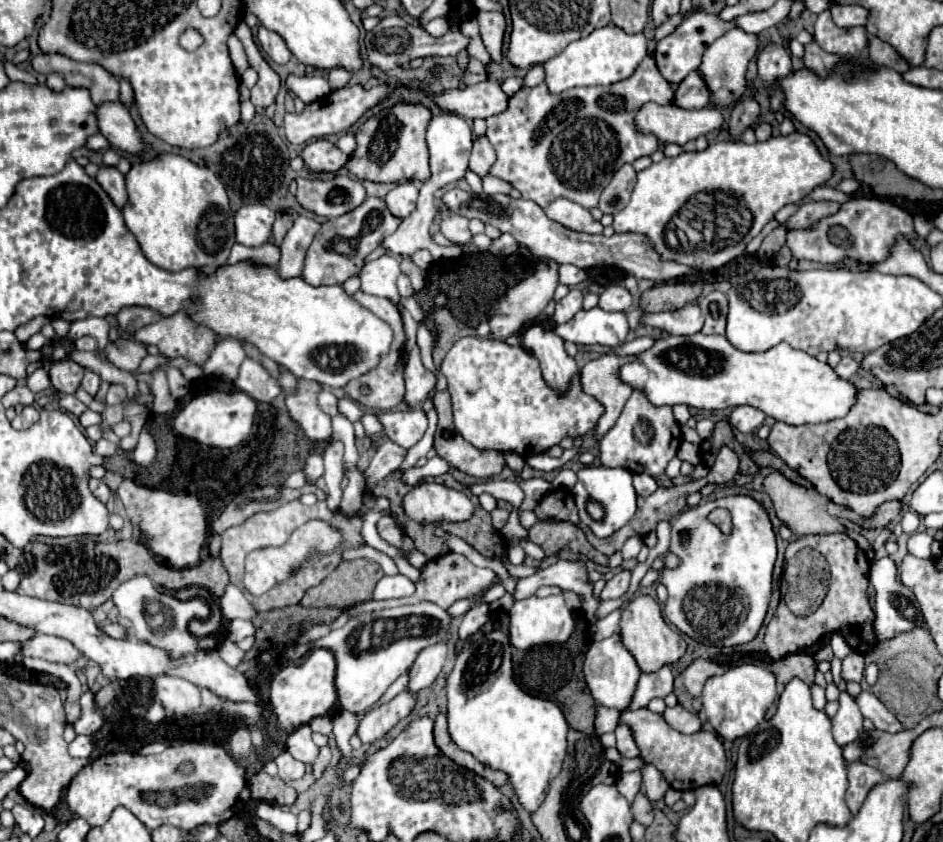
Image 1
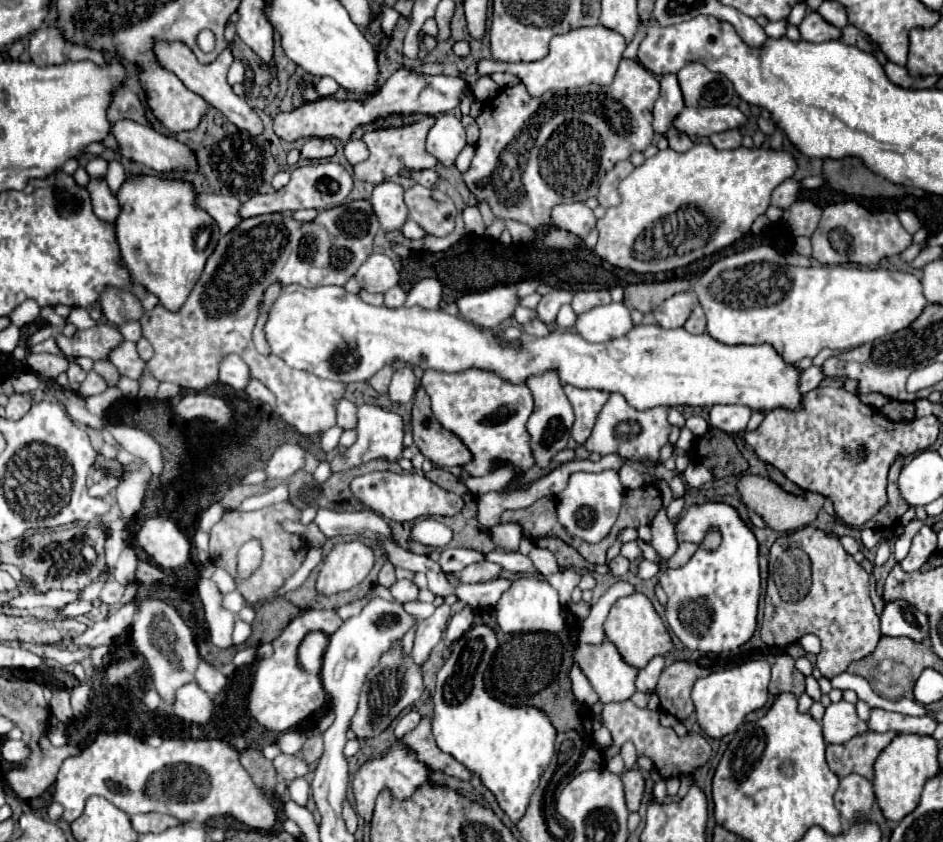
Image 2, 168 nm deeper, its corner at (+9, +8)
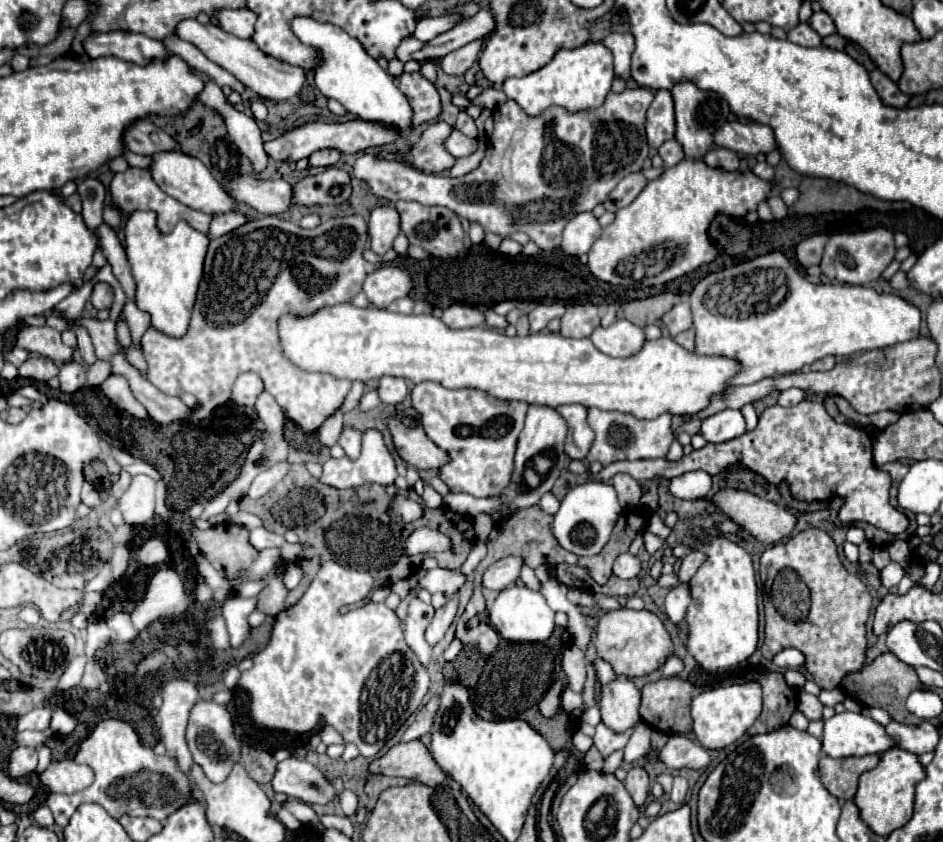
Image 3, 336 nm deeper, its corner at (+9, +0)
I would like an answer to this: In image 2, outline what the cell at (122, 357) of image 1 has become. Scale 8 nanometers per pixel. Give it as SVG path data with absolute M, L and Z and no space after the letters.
M97 323L91 329L77 331L73 337L65 337L61 333L55 335L57 347L65 357L91 357L91 359L107 359L109 351L123 341L121 333L113 325Z

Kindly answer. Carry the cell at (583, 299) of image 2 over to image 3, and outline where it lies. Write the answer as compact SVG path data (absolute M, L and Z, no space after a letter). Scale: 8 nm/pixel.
M593 303L571 305L561 317L561 335L565 337L589 337L593 327L601 323L601 309Z

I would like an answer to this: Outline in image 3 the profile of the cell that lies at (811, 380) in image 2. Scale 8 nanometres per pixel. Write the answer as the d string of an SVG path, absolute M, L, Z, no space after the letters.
M793 387L793 389L787 389L787 391L781 393L781 397L779 397L779 405L783 405L783 407L791 407L791 405L797 405L799 401L803 401L803 399L805 399L805 391L799 389L799 387Z

